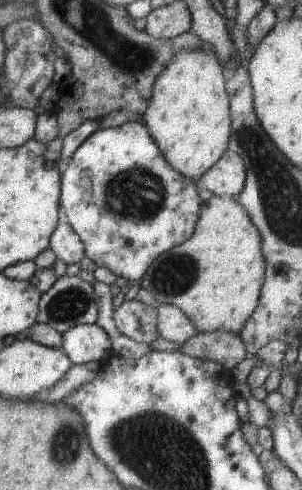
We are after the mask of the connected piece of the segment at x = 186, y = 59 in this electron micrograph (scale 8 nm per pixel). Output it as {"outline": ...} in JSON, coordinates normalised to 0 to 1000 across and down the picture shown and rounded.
{"outline":[[[606,100],[566,112],[560,133],[513,157],[470,253],[540,324],[593,361],[652,373],[672,353],[755,306],[758,202],[745,190],[735,137],[709,112],[672,100]]]}

